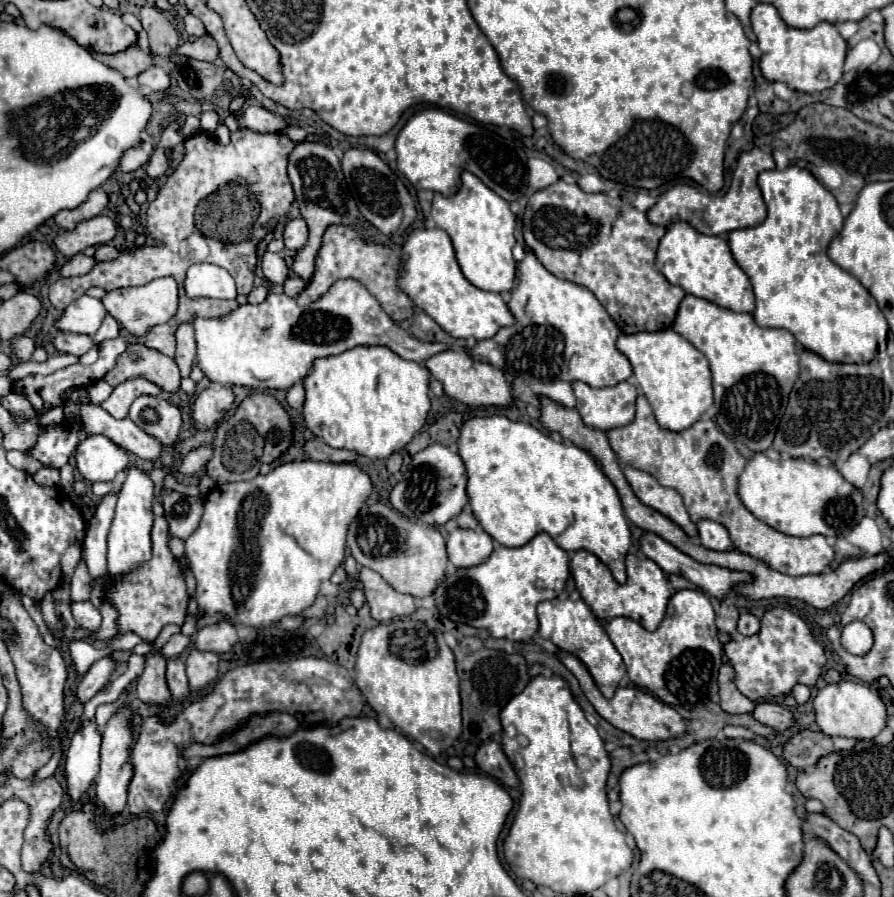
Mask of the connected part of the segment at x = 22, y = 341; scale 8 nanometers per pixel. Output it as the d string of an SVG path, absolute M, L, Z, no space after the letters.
M20 335L20 337L12 339L10 347L12 347L12 353L18 357L18 361L22 361L22 363L30 361L30 357L34 353L34 341L26 335Z

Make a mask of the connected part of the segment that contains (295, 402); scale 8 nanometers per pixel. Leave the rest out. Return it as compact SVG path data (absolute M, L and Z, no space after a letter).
M298 381L296 385L290 387L290 391L286 395L286 401L290 403L290 407L296 407L300 411L302 405L304 405L304 399L306 399L306 391L304 391L304 385Z

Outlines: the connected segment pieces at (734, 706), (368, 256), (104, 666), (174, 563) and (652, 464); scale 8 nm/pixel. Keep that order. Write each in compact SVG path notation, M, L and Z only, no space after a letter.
M726 663L720 667L718 685L720 685L720 707L726 713L752 713L754 711L754 703L746 695L742 695L738 687L734 685L732 665Z
M332 225L324 233L324 245L322 245L318 257L316 257L316 273L314 273L312 281L308 283L308 287L298 295L298 299L296 299L298 305L308 305L308 303L320 299L332 287L332 283L336 283L338 279L348 279L348 277L358 279L360 283L364 283L364 287L380 301L382 309L396 323L404 321L412 315L412 301L398 287L400 257L388 247L366 241L360 233L356 233L354 229L344 227L344 225Z
M102 657L90 667L86 677L76 687L76 695L82 703L92 699L108 683L110 675L114 673L114 661L116 661L114 657Z
M162 517L154 519L152 527L152 559L144 563L138 571L112 581L106 589L106 599L114 603L118 609L118 629L120 633L132 631L140 635L142 639L154 641L162 627L168 623L182 625L186 619L186 605L188 605L188 593L182 577L182 567L178 559L168 549L168 523Z
M640 393L636 399L636 417L624 427L614 427L608 431L612 449L616 451L620 463L650 473L660 485L676 489L684 495L684 505L690 519L696 523L700 519L710 519L722 523L730 533L734 547L740 553L768 561L776 571L788 575L822 573L834 559L834 547L828 545L824 535L812 537L790 537L770 525L758 521L738 499L738 475L744 471L746 459L738 453L736 445L722 433L722 429L708 417L696 421L686 431L674 433L662 429L652 413L650 403Z

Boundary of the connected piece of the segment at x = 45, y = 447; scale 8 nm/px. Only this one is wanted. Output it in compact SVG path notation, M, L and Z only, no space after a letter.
M66 423L66 425L56 425L56 427L44 427L38 443L30 451L38 461L44 465L52 465L60 469L62 465L68 463L70 455L74 453L80 437L78 437L78 425Z

